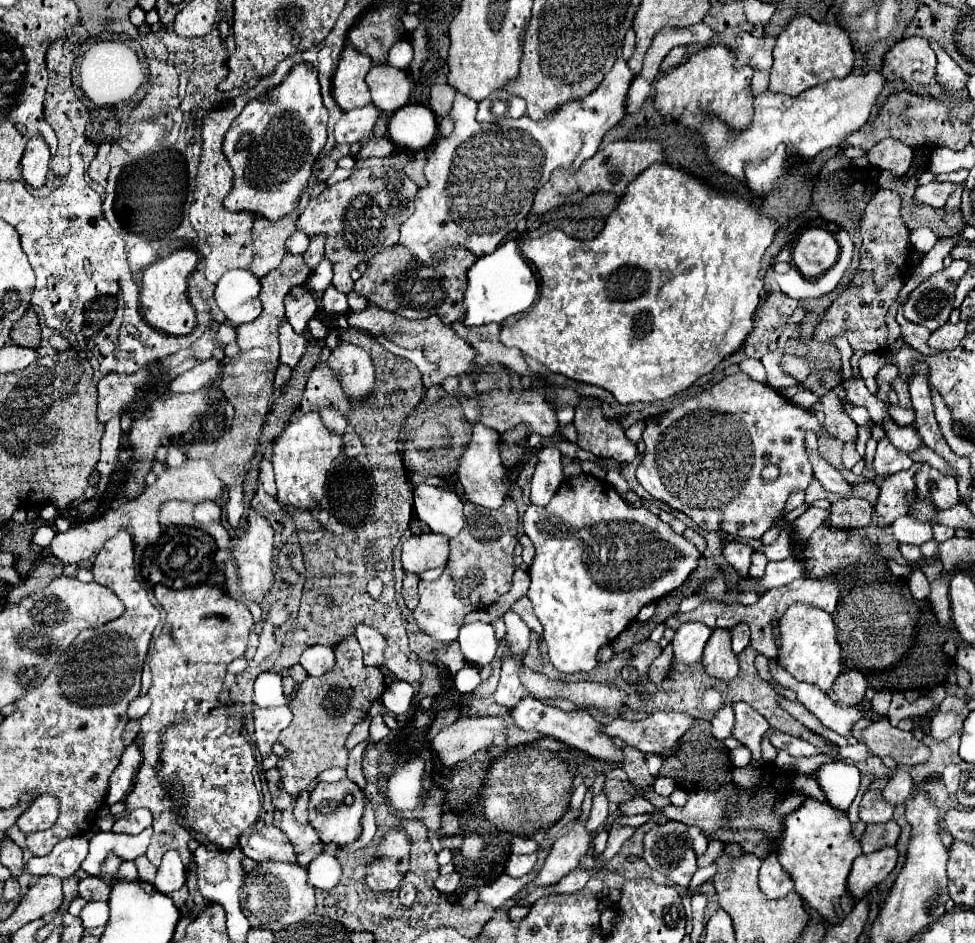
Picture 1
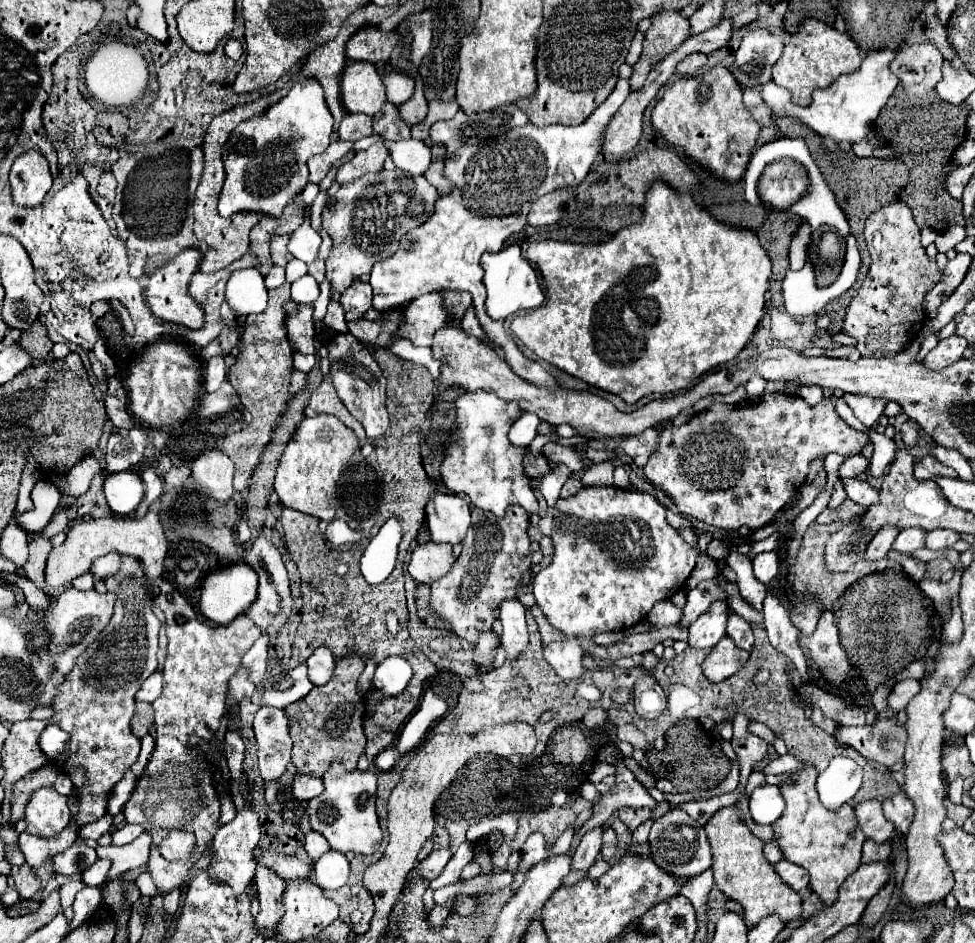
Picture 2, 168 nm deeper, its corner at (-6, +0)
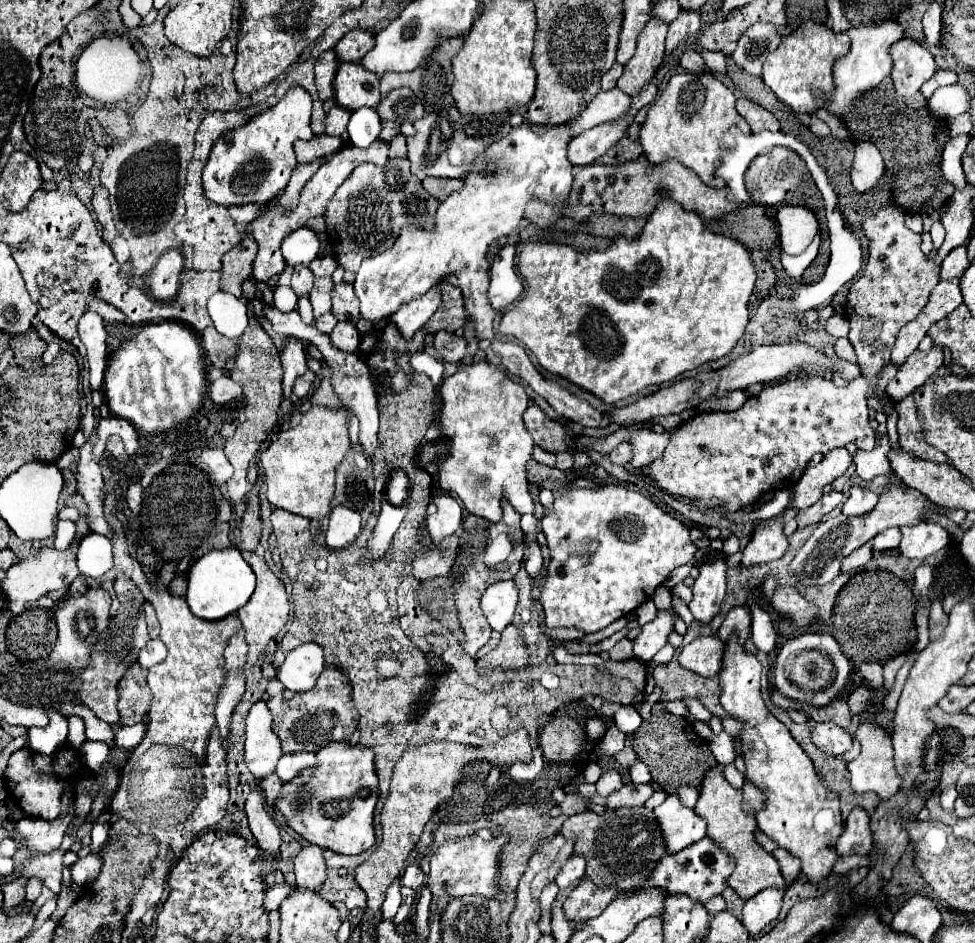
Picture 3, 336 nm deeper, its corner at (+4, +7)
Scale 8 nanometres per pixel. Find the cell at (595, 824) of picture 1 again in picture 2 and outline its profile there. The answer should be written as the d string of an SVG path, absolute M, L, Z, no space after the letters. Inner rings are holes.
M594 829L586 837L582 837L574 853L574 871L588 871L600 853L600 845L602 845L602 829Z

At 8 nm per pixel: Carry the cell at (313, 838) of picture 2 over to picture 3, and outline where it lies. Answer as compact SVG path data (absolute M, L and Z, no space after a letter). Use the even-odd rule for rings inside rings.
M306 844L294 858L294 872L296 872L298 888L318 890L318 886L326 878L326 864L322 856L322 848Z

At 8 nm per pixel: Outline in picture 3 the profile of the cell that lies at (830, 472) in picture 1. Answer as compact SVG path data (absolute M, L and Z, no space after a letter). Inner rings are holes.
M854 484L850 488L850 498L842 506L842 514L846 514L846 516L862 516L868 510L872 510L876 506L876 502L878 502L878 496L872 490Z

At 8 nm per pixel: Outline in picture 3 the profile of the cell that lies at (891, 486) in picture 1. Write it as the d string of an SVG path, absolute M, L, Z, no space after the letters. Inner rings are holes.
M866 542L864 546L860 546L860 548L854 550L850 556L844 558L844 562L842 562L842 572L848 572L848 570L856 572L856 570L864 568L864 564L872 558L872 554L874 554L872 542Z

